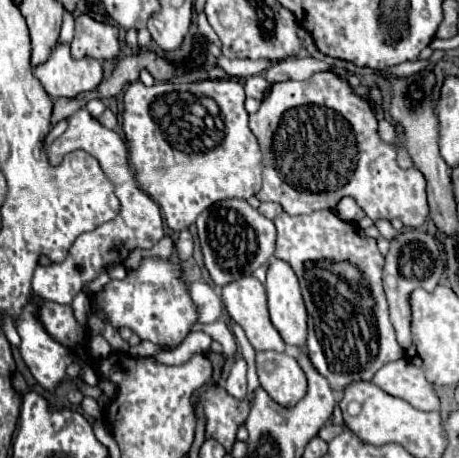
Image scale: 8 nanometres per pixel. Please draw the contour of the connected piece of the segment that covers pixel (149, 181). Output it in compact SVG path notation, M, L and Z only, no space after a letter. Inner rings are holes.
M140 80L132 82L124 90L124 114L122 130L128 142L130 166L136 172L138 186L160 206L160 212L170 230L182 232L194 224L196 216L218 200L244 198L248 200L262 186L262 152L258 140L248 128L248 112L244 110L244 86L234 80L202 80L192 84L162 82L144 86ZM170 92L190 92L194 96L212 98L224 122L224 140L214 148L194 146L194 140L184 140L182 134L162 130L164 124L154 116L154 102Z

